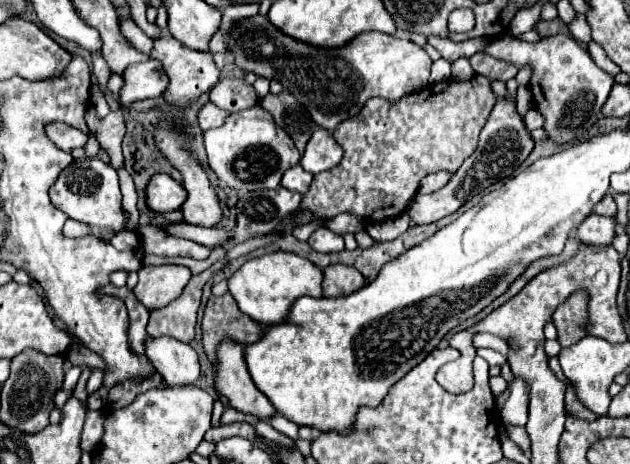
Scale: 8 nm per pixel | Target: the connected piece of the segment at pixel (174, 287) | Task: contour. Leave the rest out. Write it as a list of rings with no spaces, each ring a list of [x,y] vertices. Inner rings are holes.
[[[149,265],[139,269],[139,283],[135,285],[133,293],[139,301],[149,301],[149,309],[161,309],[181,295],[189,279],[191,279],[191,271],[183,265]]]

